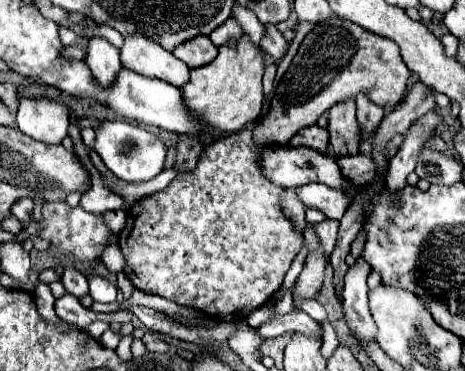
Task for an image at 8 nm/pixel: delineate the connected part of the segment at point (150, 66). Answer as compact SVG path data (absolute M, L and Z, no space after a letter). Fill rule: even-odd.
M140 34L124 40L120 60L128 70L134 70L148 78L164 80L178 88L182 88L190 78L190 68L182 60L176 60L174 54Z

